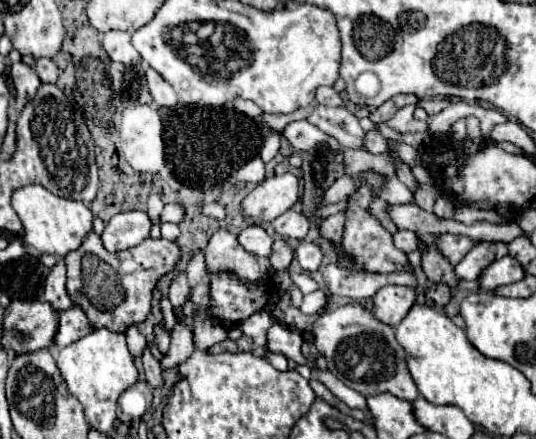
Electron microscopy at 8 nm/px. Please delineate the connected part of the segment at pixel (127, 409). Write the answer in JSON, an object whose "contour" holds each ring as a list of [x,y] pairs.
{"contour":[[[137,382],[135,386],[127,388],[119,398],[119,416],[121,420],[137,420],[141,418],[147,408],[151,406],[153,392],[147,382]]]}

